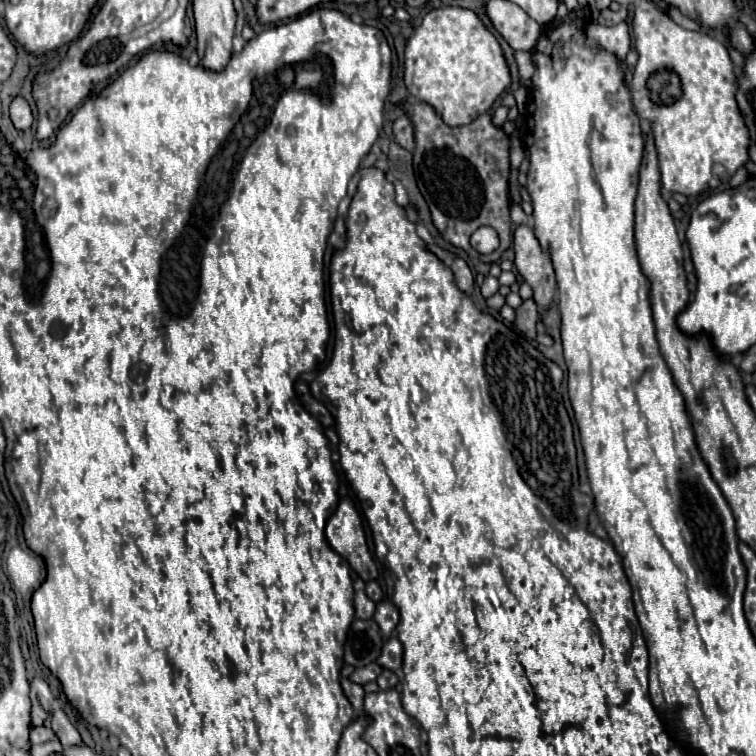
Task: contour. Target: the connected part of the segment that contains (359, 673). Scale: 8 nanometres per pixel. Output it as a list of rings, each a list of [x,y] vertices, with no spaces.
[[[374,662],[374,664],[370,664],[370,666],[362,666],[362,668],[354,670],[354,674],[350,676],[350,680],[356,682],[356,684],[366,684],[366,682],[370,682],[370,680],[376,680],[380,672],[382,672],[382,668]]]

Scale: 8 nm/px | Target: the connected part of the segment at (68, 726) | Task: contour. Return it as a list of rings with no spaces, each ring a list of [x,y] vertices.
[[[62,710],[52,712],[52,730],[58,736],[58,740],[62,742],[62,746],[78,746],[78,744],[82,744],[78,730],[72,726],[72,722],[68,720],[68,716]]]

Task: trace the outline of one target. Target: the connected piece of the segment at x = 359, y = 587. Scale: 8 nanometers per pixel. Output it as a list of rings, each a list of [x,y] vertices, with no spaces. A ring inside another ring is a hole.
[[[362,580],[354,582],[354,606],[356,606],[356,618],[362,618],[362,620],[370,620],[372,618],[376,604],[366,596]]]

